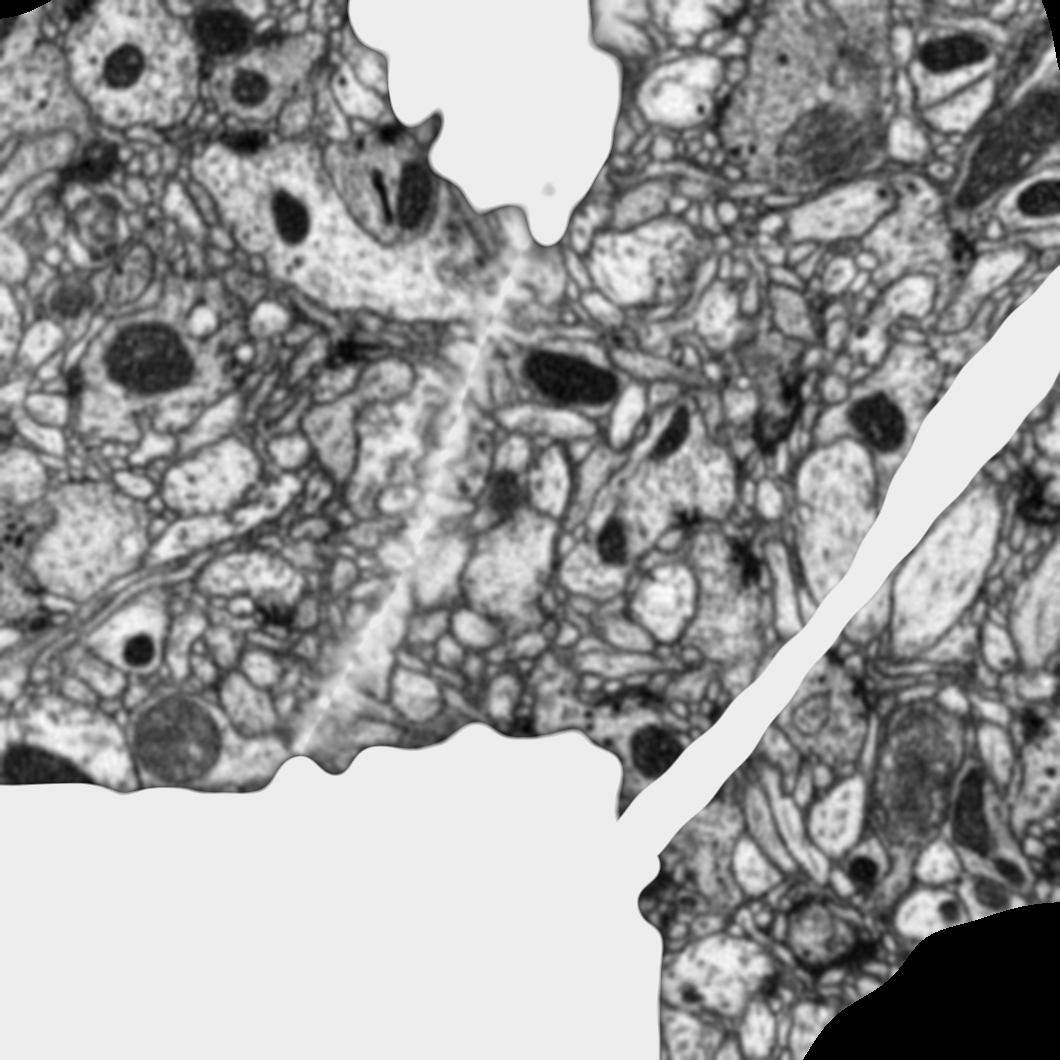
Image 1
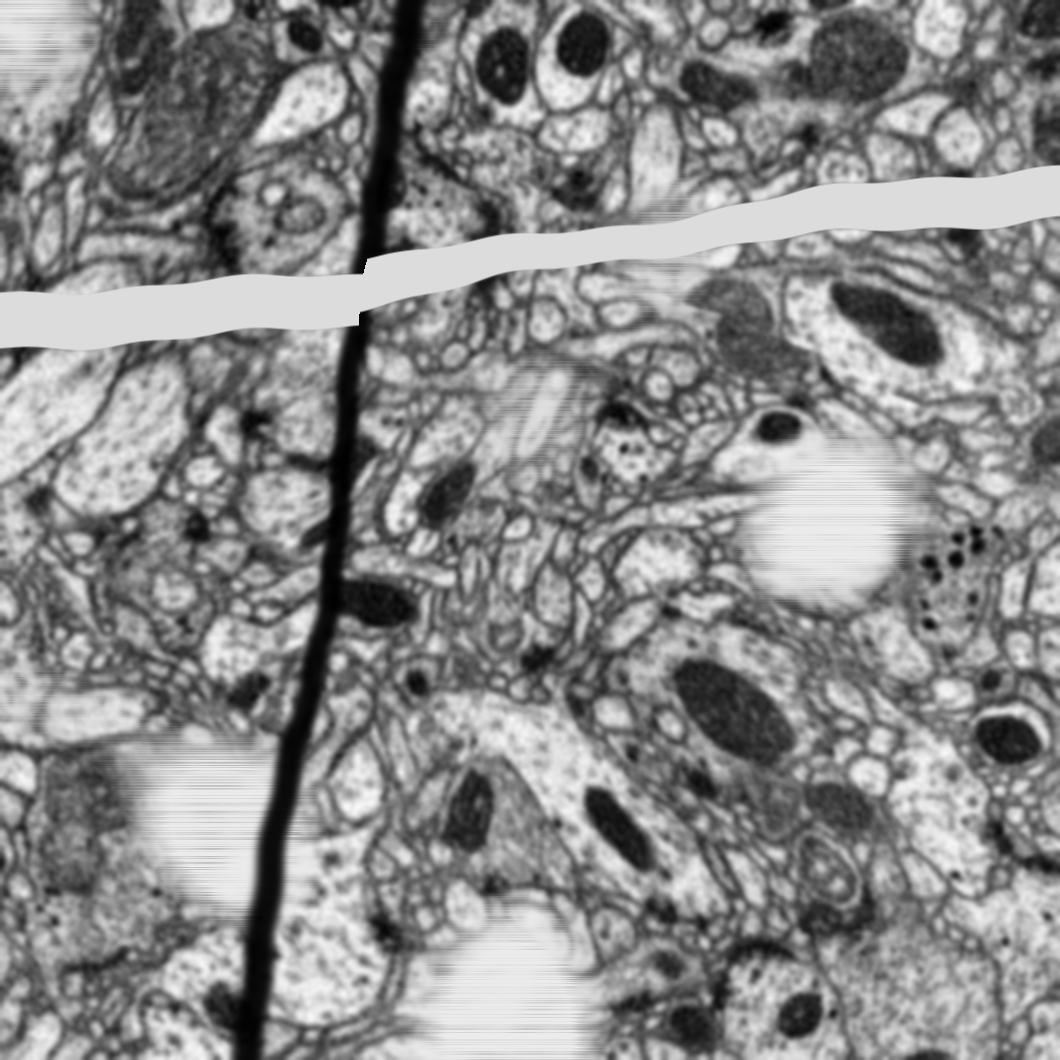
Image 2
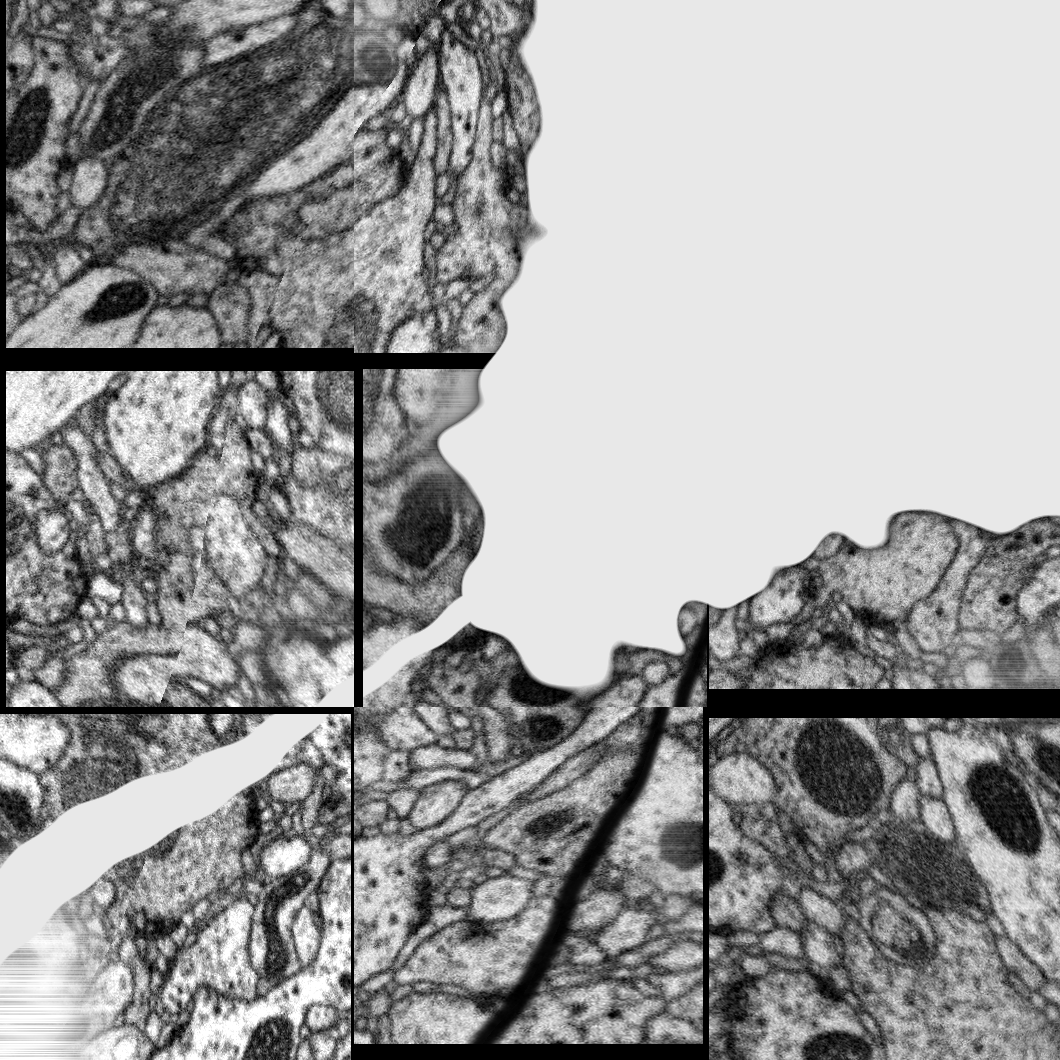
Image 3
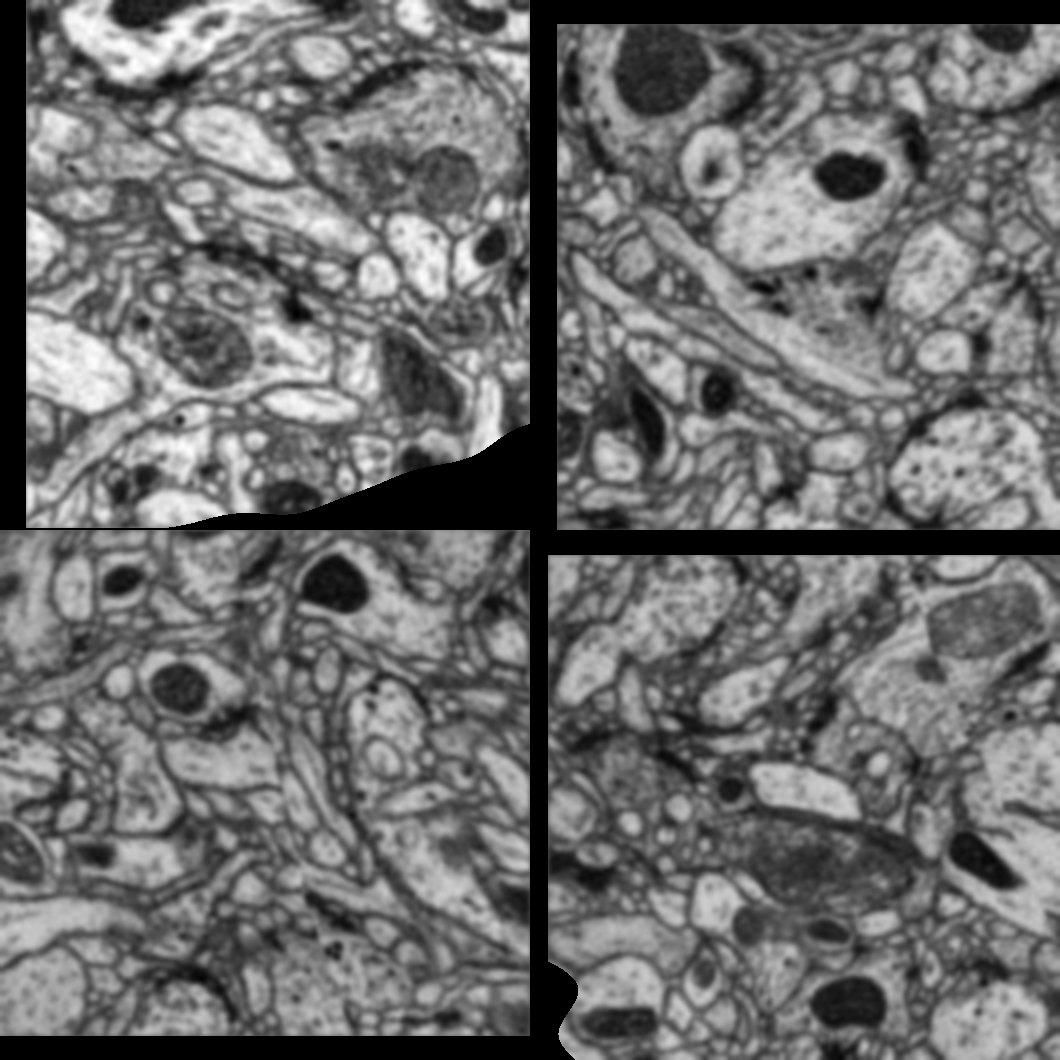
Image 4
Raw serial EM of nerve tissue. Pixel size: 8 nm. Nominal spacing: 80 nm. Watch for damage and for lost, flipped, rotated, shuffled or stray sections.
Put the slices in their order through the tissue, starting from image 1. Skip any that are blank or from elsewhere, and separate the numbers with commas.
1, 2, 3, 4

